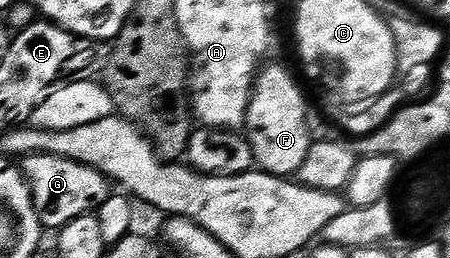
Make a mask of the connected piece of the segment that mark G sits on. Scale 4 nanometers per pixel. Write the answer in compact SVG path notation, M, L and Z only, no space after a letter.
M28 154L21 159L20 169L26 175L26 182L30 186L30 195L34 201L34 207L39 220L47 231L57 232L67 226L76 216L89 214L95 208L104 204L104 200L112 193L112 183L106 175L91 166L85 166L79 162L73 162L67 158L61 158L55 154Z

